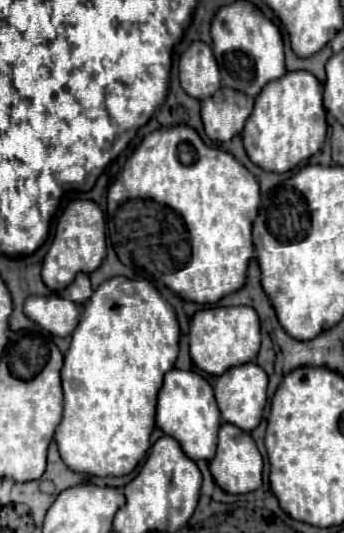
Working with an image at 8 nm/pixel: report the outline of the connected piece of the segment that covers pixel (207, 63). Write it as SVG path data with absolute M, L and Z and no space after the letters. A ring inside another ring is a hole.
M193 42L179 60L179 80L183 90L193 98L207 98L219 86L219 68L213 58L211 46L205 42Z

